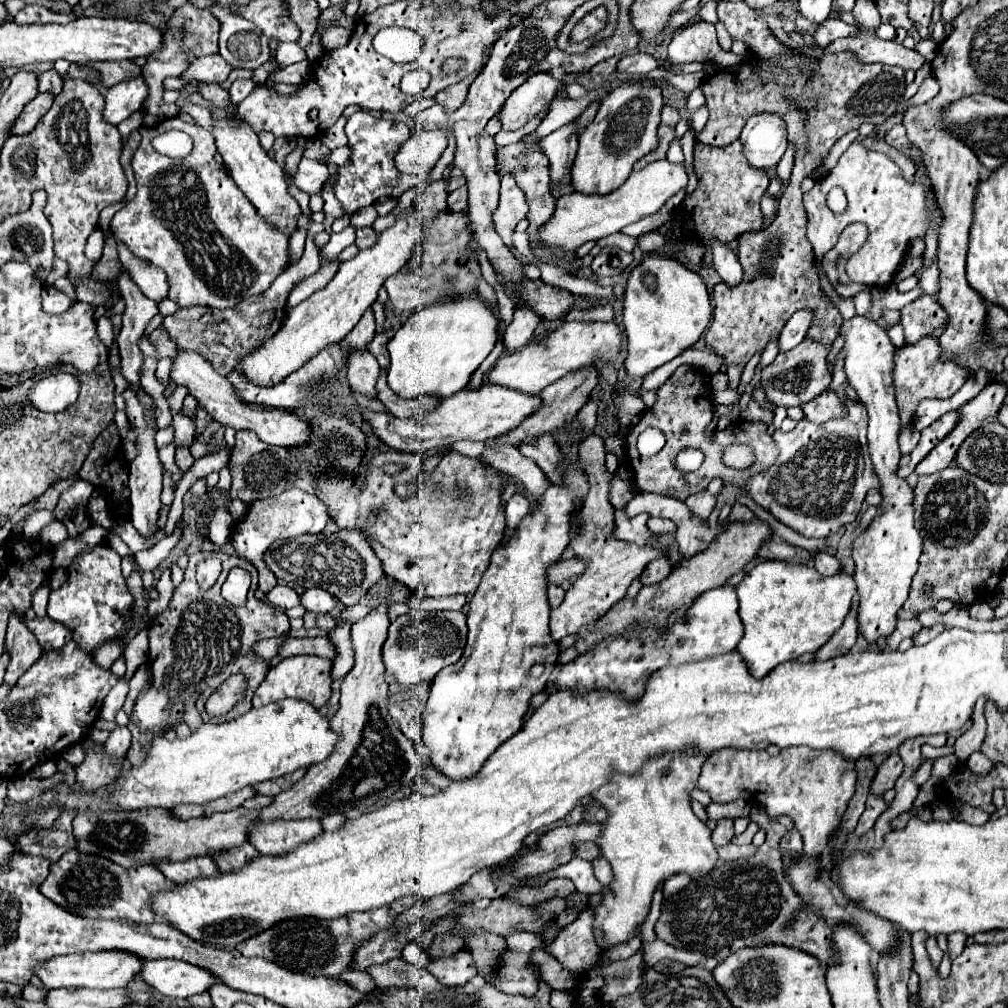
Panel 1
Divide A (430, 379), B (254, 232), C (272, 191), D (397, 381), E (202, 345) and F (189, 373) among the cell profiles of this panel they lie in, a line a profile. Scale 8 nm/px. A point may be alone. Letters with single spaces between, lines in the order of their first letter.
A D
B
C
E
F

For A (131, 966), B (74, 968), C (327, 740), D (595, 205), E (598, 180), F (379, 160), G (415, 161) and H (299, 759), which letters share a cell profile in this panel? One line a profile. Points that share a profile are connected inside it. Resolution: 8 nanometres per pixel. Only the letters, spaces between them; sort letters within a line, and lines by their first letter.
A B
C H
D
E
F
G

